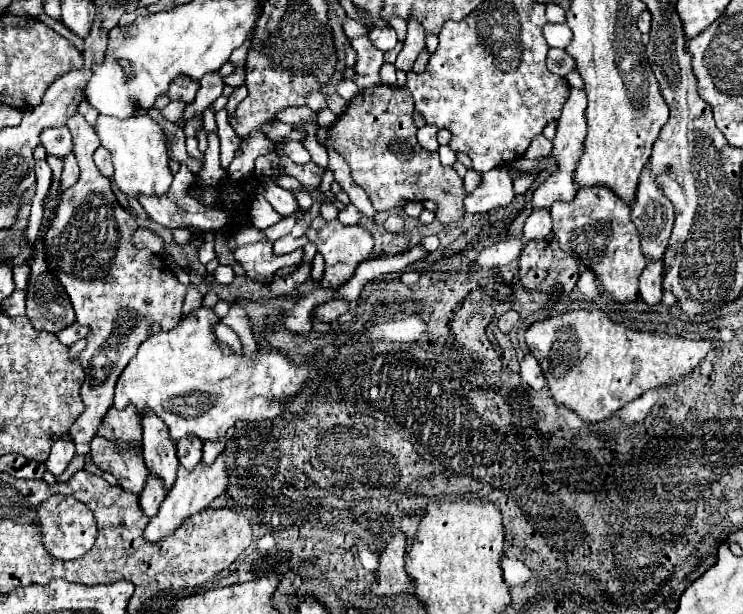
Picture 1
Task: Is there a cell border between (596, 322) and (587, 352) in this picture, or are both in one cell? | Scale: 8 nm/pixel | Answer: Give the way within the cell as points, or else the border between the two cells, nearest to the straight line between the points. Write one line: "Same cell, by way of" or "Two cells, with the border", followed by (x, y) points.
Same cell, by way of (586, 348)

